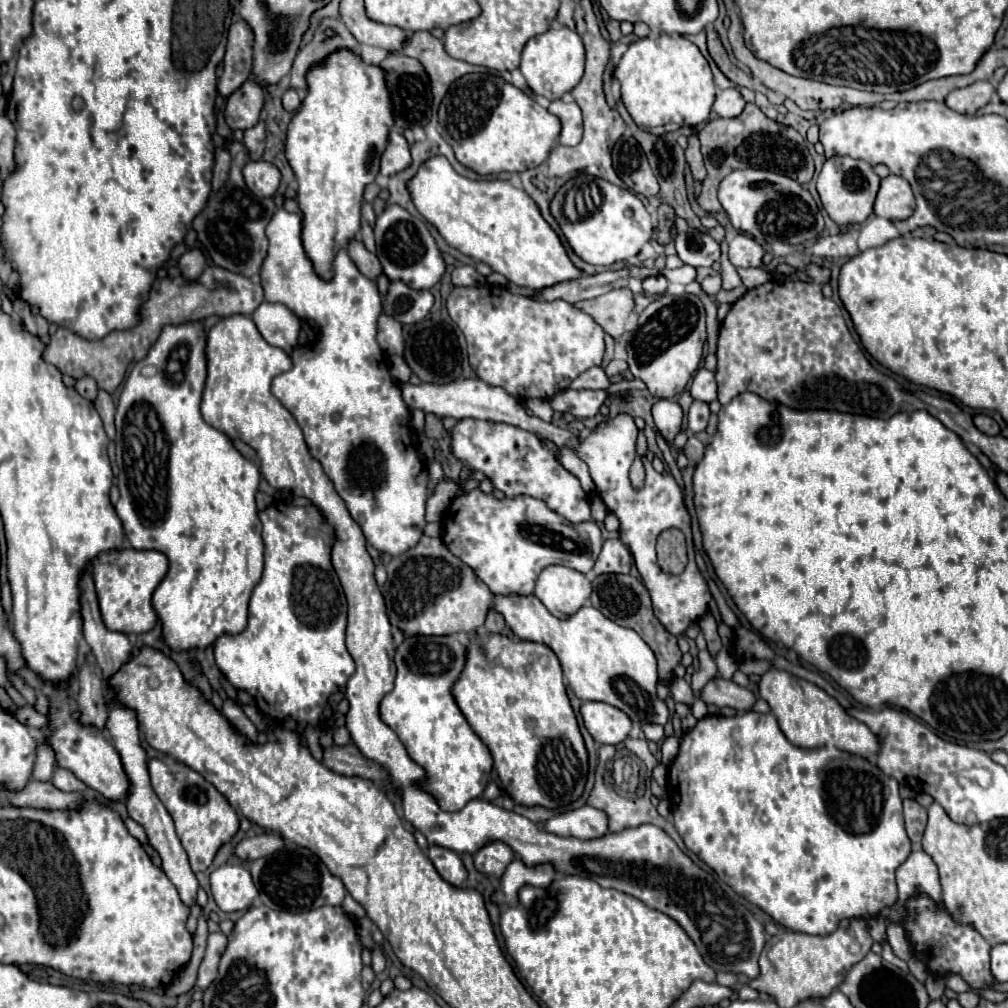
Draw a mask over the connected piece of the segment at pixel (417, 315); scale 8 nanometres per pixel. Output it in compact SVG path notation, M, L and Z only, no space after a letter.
M402 281L390 283L388 295L384 299L386 313L394 315L400 323L422 321L432 305L434 305L434 297L430 291L414 291Z

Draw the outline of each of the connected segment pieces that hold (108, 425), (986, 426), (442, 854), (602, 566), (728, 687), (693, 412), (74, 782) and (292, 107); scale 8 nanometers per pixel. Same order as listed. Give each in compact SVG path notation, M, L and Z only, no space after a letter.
M100 391L98 397L96 397L96 401L94 401L94 405L96 405L96 411L100 413L100 417L104 421L106 435L110 439L114 439L114 411L116 411L116 407L112 403L112 397L106 391Z
M976 415L974 417L974 425L982 431L982 433L986 433L986 435L998 435L1000 433L1000 427L998 427L998 423L992 419L992 417L988 417L988 415Z
M432 845L430 851L428 851L428 857L430 857L430 861L434 863L436 871L440 873L440 877L444 881L448 881L454 887L464 885L464 881L468 877L468 871L466 871L466 867L464 867L464 863L462 863L462 859L456 851Z
M608 539L602 545L602 551L596 559L594 571L598 575L602 575L602 573L630 573L630 565L632 565L632 555L624 547L624 543L620 539Z
M714 677L702 687L700 699L706 705L734 707L738 711L750 711L756 701L746 687L740 687L732 679L722 679L722 677Z
M694 401L690 411L688 411L688 429L692 433L698 433L698 431L704 431L706 429L706 423L708 423L708 417L710 417L710 409L704 401Z
M54 769L52 785L58 787L60 791L66 791L66 793L82 793L86 789L86 785L66 769Z
M288 89L284 95L282 95L282 105L286 111L296 111L300 107L300 97L294 89Z

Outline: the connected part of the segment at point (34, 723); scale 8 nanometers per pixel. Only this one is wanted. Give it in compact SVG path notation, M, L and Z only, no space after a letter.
M25 705L14 712L14 717L21 723L44 730L48 726L48 717Z

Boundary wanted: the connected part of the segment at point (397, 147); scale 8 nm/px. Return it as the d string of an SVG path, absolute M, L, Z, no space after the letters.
M390 131L388 145L380 157L380 173L394 175L410 165L410 145L398 131Z

